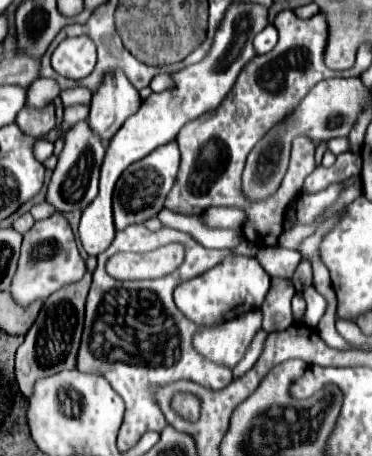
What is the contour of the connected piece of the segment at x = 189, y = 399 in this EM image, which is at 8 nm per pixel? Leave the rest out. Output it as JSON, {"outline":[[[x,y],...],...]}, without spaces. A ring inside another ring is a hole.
{"outline":[[[175,396],[173,408],[183,414],[183,418],[199,418],[199,402],[195,402],[195,396]]]}

